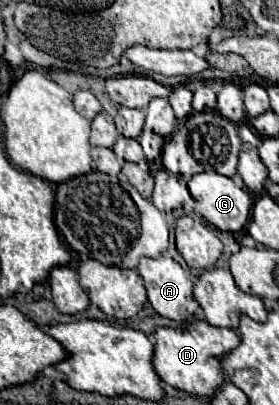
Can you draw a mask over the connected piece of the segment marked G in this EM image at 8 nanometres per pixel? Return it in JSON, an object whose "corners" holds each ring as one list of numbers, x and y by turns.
{"corners":[[205,171,199,175,193,175,187,183,189,193,195,201,194,211,202,217,205,217,211,225,215,225,221,231,239,231,247,219,249,219,249,211,251,211,251,197,245,189,237,187,229,177,223,177,215,171]]}

